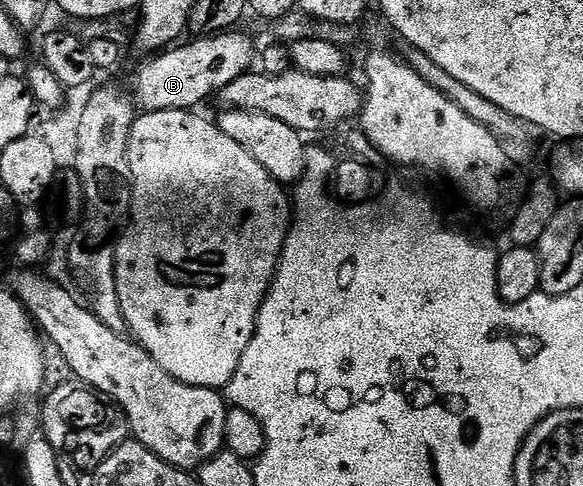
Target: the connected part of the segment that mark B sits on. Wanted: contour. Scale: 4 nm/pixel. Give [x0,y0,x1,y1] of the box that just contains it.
[135,32,255,111]

